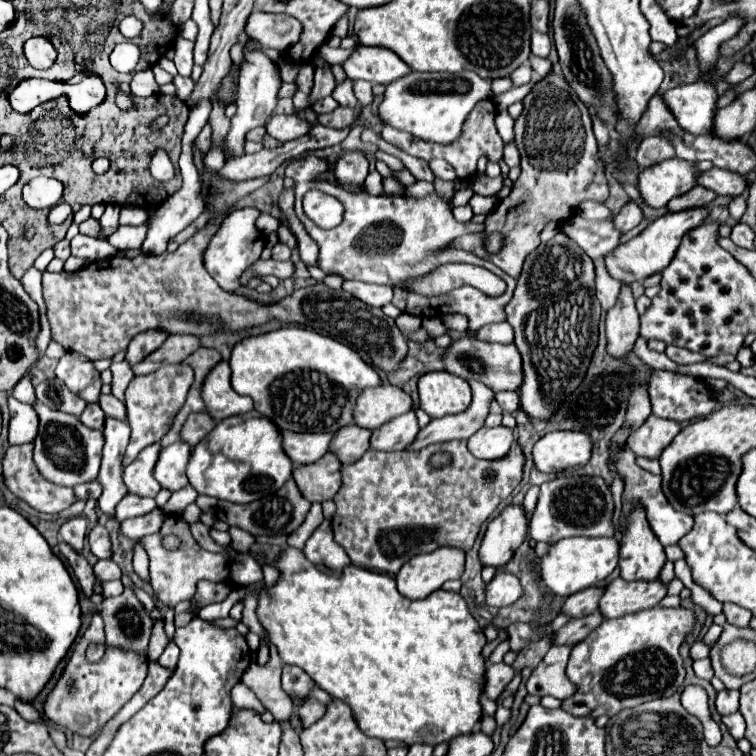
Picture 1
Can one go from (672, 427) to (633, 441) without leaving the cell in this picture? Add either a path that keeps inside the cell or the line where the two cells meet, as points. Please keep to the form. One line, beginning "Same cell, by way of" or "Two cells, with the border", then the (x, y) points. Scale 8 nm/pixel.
Same cell, by way of (642, 450)

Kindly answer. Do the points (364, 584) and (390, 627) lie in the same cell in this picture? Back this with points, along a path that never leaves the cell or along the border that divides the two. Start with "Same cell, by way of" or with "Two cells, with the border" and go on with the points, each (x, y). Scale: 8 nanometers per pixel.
Same cell, by way of (380, 601)

